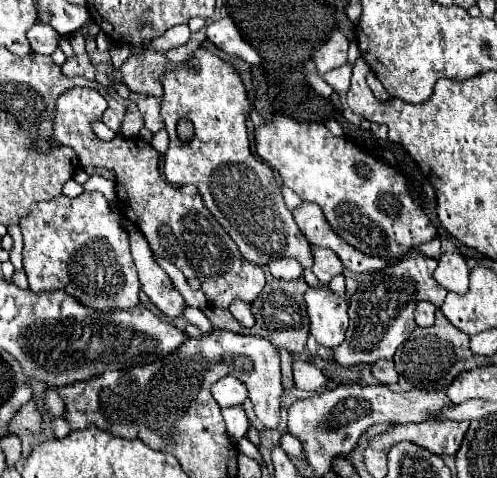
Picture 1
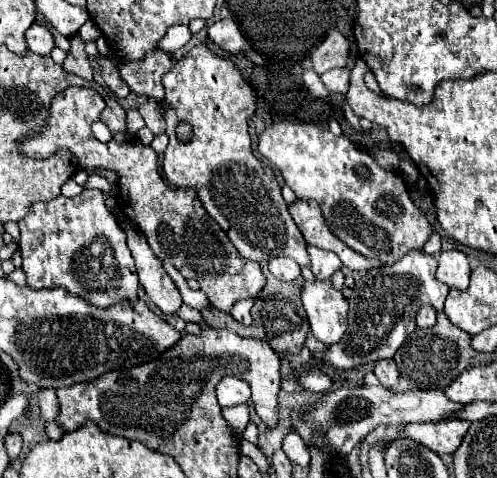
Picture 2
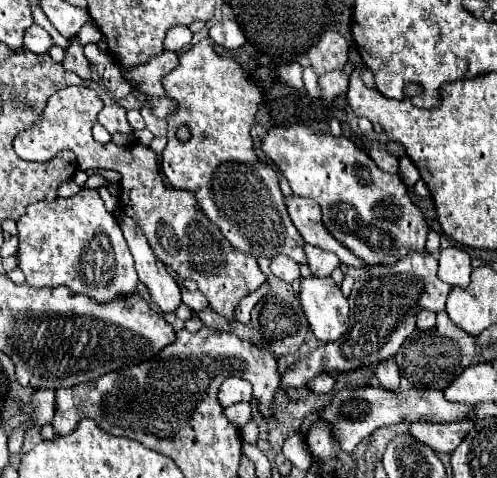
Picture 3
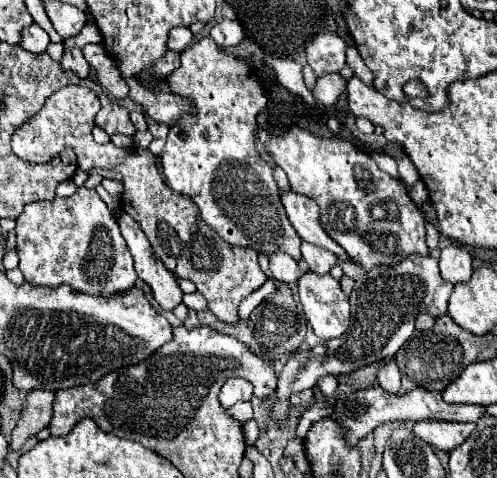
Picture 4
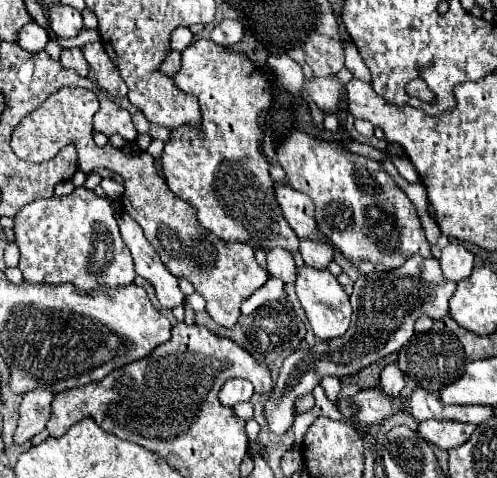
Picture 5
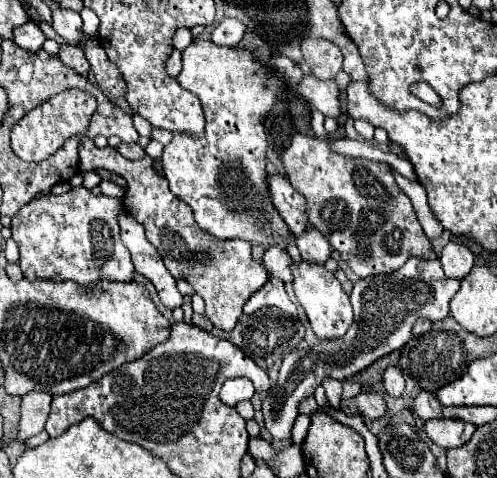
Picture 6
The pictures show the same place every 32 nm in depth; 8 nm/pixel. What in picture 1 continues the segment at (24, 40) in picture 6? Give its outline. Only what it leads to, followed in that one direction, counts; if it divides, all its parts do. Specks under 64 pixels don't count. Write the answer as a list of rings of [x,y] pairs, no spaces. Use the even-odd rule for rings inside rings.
[[[36,22],[36,24],[28,30],[28,40],[30,40],[32,52],[36,52],[36,54],[46,54],[46,56],[50,56],[50,54],[58,48],[60,38],[62,38],[62,36],[60,36],[52,26],[42,24],[42,22]]]

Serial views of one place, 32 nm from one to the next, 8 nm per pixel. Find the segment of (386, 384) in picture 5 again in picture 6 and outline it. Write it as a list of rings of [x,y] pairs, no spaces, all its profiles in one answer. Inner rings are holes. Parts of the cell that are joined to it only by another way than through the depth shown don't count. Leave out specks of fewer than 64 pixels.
[[[388,366],[386,372],[382,374],[382,384],[384,384],[384,390],[388,396],[402,396],[404,392],[404,376],[400,372],[398,366]]]

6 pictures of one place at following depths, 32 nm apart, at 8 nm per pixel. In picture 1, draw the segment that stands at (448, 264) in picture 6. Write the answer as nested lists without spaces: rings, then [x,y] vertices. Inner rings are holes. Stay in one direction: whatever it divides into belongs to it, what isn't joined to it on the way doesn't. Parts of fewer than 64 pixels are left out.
[[[442,254],[438,260],[438,268],[434,270],[434,280],[446,288],[448,292],[466,294],[468,292],[468,266],[462,254]]]

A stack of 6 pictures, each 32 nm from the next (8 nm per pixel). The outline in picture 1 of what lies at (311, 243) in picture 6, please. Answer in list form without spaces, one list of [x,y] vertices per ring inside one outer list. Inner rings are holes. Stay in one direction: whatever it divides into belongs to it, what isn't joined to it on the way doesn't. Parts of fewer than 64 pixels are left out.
[[[314,246],[312,252],[314,252],[314,266],[312,266],[312,272],[320,278],[320,282],[328,284],[334,276],[338,276],[338,274],[344,272],[344,266],[342,266],[340,258],[338,258],[332,250]]]

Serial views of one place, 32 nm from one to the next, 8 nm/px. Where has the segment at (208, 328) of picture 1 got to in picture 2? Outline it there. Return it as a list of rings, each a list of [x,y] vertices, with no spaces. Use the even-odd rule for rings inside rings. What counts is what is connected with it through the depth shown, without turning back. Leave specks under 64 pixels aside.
[[[186,304],[180,308],[178,316],[180,316],[184,322],[196,322],[196,324],[204,324],[202,314],[200,314],[198,310],[194,310],[194,308],[190,308],[190,306],[186,306]]]

